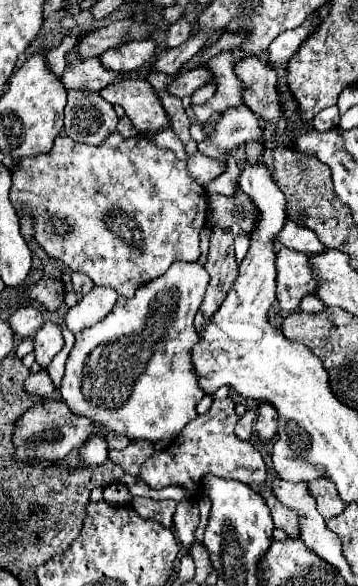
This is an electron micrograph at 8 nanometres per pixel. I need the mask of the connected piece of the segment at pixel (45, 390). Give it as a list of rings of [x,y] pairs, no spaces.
[[[39,371],[39,373],[31,373],[25,379],[25,391],[31,395],[39,395],[39,397],[51,397],[55,387],[51,383],[51,377],[47,375],[47,371]]]

